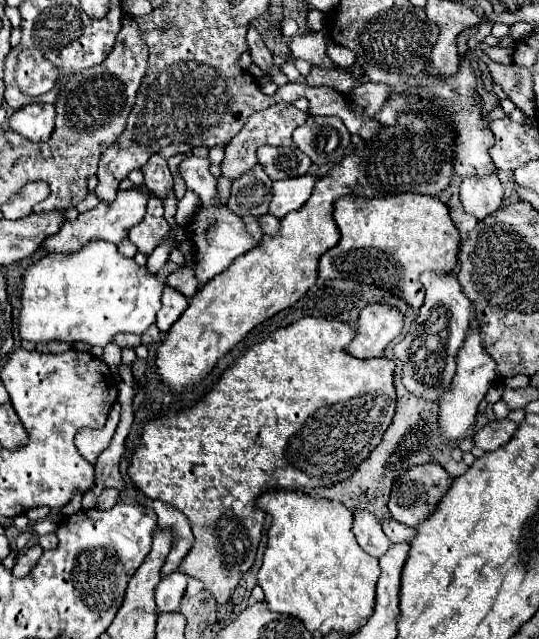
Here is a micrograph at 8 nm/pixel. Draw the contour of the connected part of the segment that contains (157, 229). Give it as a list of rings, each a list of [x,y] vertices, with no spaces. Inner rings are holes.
[[[149,198],[145,218],[129,232],[129,240],[137,246],[139,252],[151,254],[153,248],[163,242],[169,232],[169,224],[163,218],[163,204],[159,198]]]

